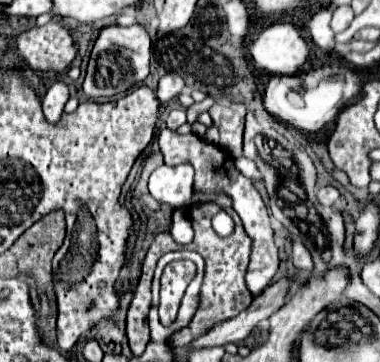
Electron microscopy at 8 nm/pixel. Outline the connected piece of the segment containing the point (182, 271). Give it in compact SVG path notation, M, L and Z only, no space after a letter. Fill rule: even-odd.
M172 261L166 265L160 277L160 321L164 325L170 325L176 319L180 299L194 275L196 275L196 265L192 261ZM172 309L174 317L168 315L168 311L172 313Z

